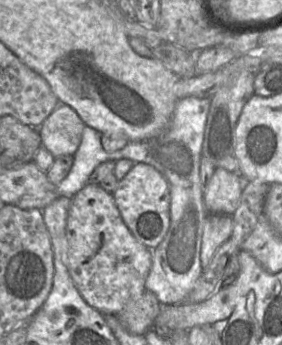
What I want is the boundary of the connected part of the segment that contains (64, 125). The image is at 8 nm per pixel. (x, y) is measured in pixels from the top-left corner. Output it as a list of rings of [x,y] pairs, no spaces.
[[[59,104],[38,127],[41,147],[46,148],[55,158],[74,155],[84,128],[84,122],[73,108]]]

